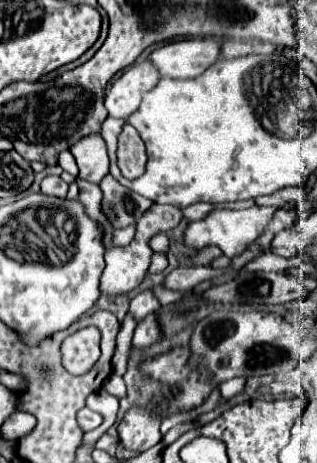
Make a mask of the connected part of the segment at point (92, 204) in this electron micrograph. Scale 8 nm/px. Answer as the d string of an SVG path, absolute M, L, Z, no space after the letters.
M77 179L77 185L79 185L79 201L83 201L87 213L91 213L91 217L95 217L103 225L103 231L107 233L107 245L109 245L113 229L111 229L111 225L107 225L103 213L99 213L99 201L101 201L99 187L89 181L83 181L83 179Z

